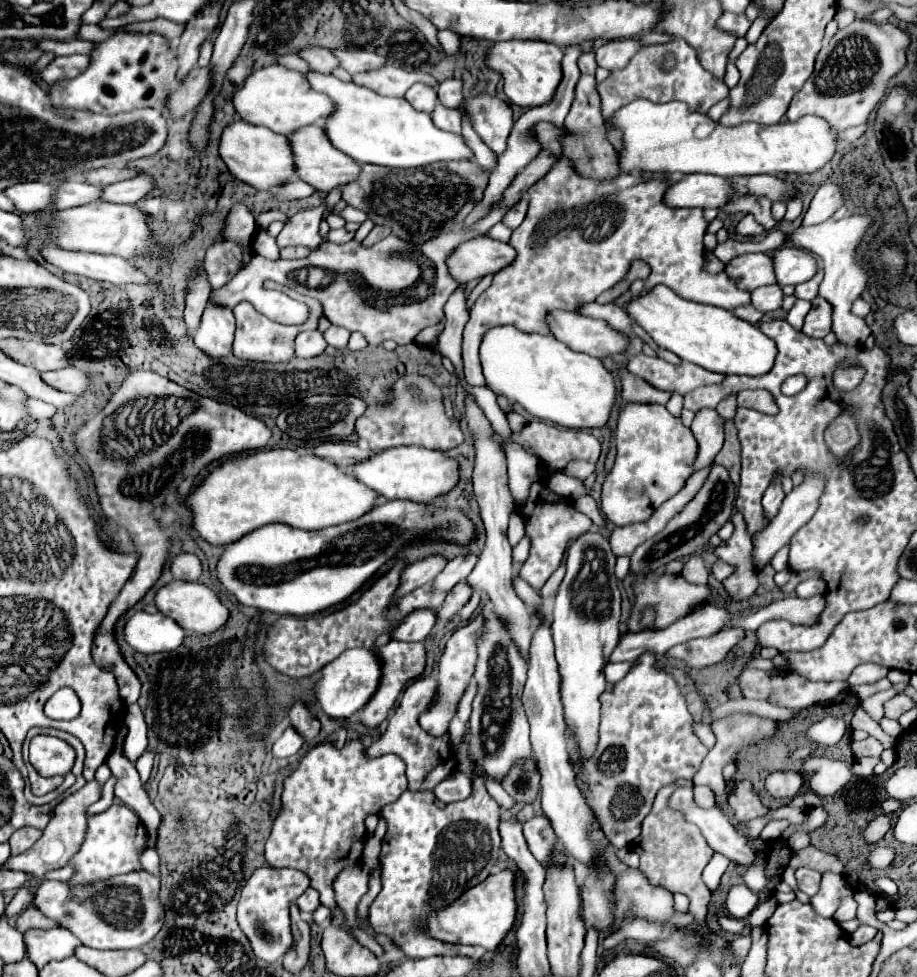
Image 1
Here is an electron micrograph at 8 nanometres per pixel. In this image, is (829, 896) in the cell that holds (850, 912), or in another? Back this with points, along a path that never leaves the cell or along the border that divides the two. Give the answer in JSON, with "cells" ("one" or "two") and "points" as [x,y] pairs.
{"cells":"two","points":[[833,918],[834,914],[836,913],[837,907],[840,905],[840,900],[842,900],[842,898],[846,896],[854,897]]}

